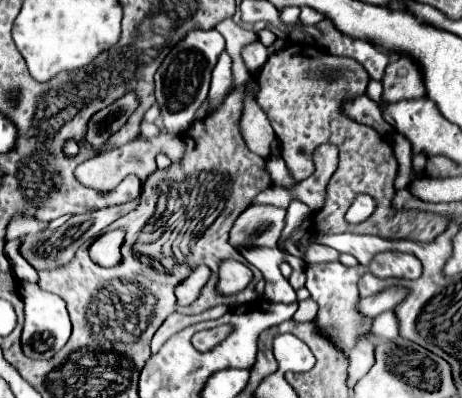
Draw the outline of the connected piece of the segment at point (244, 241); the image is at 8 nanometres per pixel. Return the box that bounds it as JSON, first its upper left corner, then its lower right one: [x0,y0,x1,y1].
[229,205,287,247]

